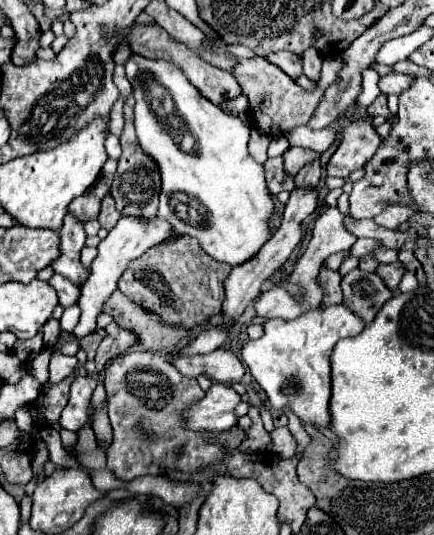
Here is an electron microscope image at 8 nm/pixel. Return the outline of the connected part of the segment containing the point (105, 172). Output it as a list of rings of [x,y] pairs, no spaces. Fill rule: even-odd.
[[[109,158],[107,164],[101,170],[99,180],[83,196],[75,198],[69,204],[69,214],[77,216],[77,220],[81,224],[85,224],[89,220],[95,220],[99,216],[99,212],[101,212],[101,200],[103,200],[105,194],[109,194],[109,186],[113,182],[115,170],[117,170],[117,162],[113,158]]]

